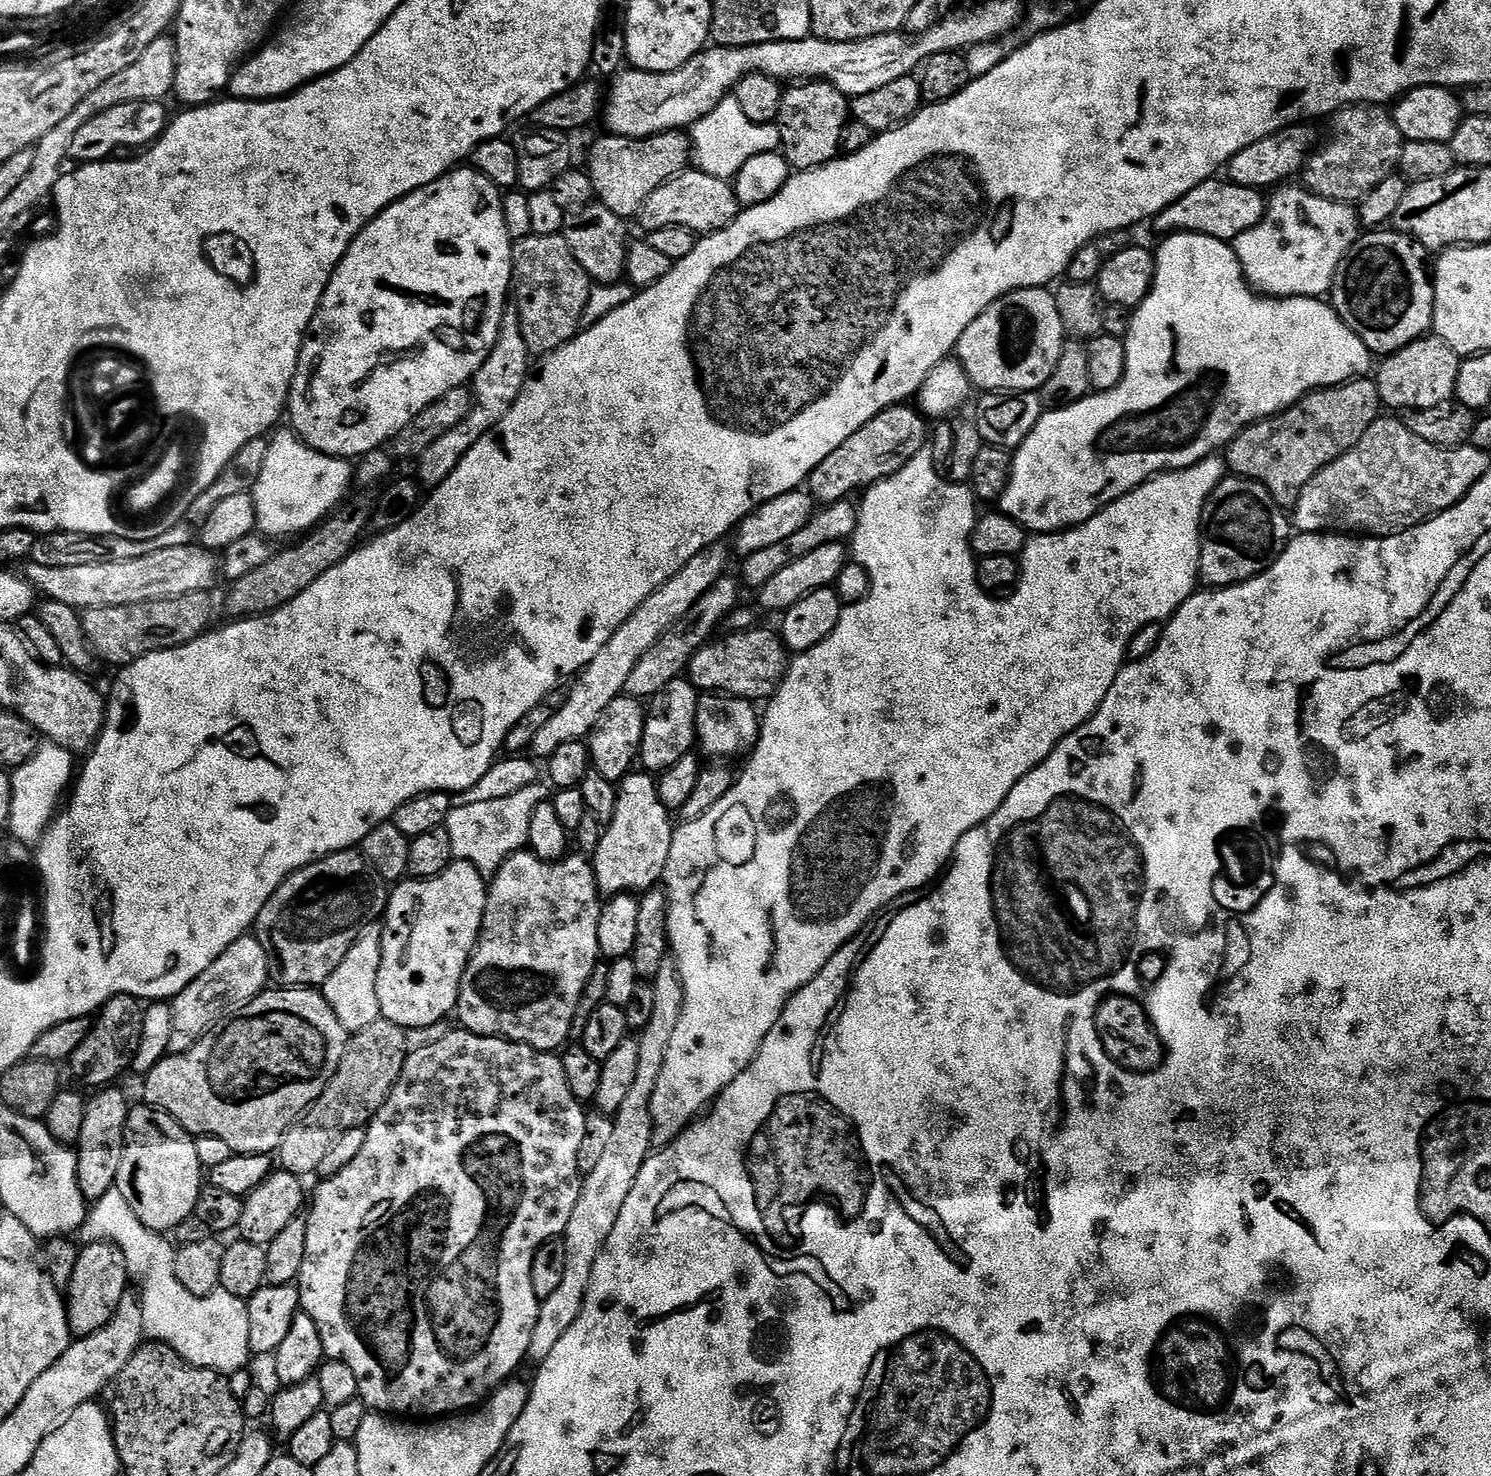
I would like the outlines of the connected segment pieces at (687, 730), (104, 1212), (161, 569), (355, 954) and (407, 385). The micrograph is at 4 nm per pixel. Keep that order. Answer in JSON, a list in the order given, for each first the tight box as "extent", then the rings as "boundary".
[{"extent":[639,678,701,774],"boundary":[[[687,678],[670,682],[670,686],[663,688],[657,696],[651,697],[646,708],[646,726],[642,734],[639,759],[639,763],[649,773],[659,774],[670,770],[674,762],[686,758],[686,754],[697,747],[696,715],[700,697],[701,693]]]},{"extent":[78,1187,250,1374],"boundary":[[[116,1187],[102,1194],[91,1205],[78,1233],[81,1245],[113,1244],[126,1258],[128,1275],[140,1283],[142,1326],[149,1341],[170,1346],[186,1362],[199,1368],[231,1374],[250,1360],[250,1318],[245,1301],[234,1294],[217,1290],[208,1296],[195,1296],[178,1282],[174,1274],[176,1248],[161,1233],[138,1222],[138,1214]]]},{"extent":[22,542,222,610],"boundary":[[[191,542],[157,550],[142,558],[126,558],[122,562],[103,560],[86,566],[38,566],[28,562],[23,565],[22,575],[34,585],[37,593],[49,600],[66,602],[77,610],[105,608],[106,606],[130,606],[138,602],[178,598],[182,594],[208,592],[221,575],[222,564],[215,551],[199,543]]]},{"extent":[322,922,382,1034],"boundary":[[[373,922],[360,931],[359,938],[350,946],[350,954],[342,958],[342,963],[334,974],[322,985],[326,1002],[338,1014],[338,1022],[349,1034],[360,1032],[374,1021],[381,1019],[378,1006],[378,966],[382,962],[382,928]]]},{"extent":[286,166,513,458],"boundary":[[[471,166],[457,167],[442,178],[403,196],[385,212],[379,212],[354,238],[348,253],[334,270],[326,286],[326,294],[322,294],[322,302],[310,322],[308,335],[304,337],[304,345],[300,351],[300,361],[292,379],[292,389],[288,391],[286,416],[287,419],[292,419],[291,431],[305,444],[327,456],[362,458],[367,452],[383,449],[387,440],[388,443],[395,441],[396,435],[410,426],[410,422],[414,422],[414,418],[418,418],[418,414],[422,414],[422,410],[426,410],[430,402],[438,402],[442,394],[450,394],[450,390],[465,387],[484,365],[490,350],[494,350],[494,342],[498,342],[498,330],[510,304],[513,243],[506,230],[501,189]]]}]

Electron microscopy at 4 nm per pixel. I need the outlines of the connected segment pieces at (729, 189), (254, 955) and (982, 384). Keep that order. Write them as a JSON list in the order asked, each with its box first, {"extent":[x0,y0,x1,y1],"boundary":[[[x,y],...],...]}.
[{"extent":[638,170,741,234],"boundary":[[[689,170],[658,186],[658,190],[654,190],[650,198],[646,198],[646,202],[640,207],[638,223],[644,227],[645,233],[666,230],[666,226],[686,226],[691,232],[707,234],[728,228],[741,211],[736,189],[729,181],[714,178],[714,174]]]},{"extent":[169,934,269,1056],"boundary":[[[252,934],[238,938],[238,942],[227,948],[208,969],[202,970],[202,974],[198,974],[198,978],[194,978],[186,990],[172,997],[174,1031],[170,1034],[169,1053],[177,1056],[190,1050],[207,1032],[245,1008],[269,984],[268,959],[266,950],[262,950],[262,942],[258,942]]]},{"extent":[954,287,1066,392],"boundary":[[[1047,287],[1020,288],[995,300],[962,334],[954,349],[973,389],[986,392],[1034,392],[1054,374],[1066,343],[1056,297]]]}]

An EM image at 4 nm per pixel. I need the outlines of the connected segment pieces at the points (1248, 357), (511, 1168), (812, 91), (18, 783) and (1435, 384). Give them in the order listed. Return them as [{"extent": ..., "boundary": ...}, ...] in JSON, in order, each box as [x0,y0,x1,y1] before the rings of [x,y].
[{"extent":[998,232,1374,534],"boundary":[[[1174,232],[1163,237],[1160,249],[1155,249],[1156,277],[1148,296],[1132,312],[1130,330],[1124,340],[1126,346],[1126,374],[1124,380],[1109,392],[1089,394],[1085,400],[1078,401],[1069,408],[1053,408],[1045,411],[1038,426],[1015,449],[1012,458],[1012,477],[1006,490],[998,501],[999,511],[1014,518],[1032,534],[1063,532],[1084,524],[1094,514],[1098,514],[1107,504],[1113,504],[1118,498],[1130,494],[1140,484],[1145,484],[1153,476],[1162,472],[1177,472],[1180,468],[1189,468],[1202,462],[1207,456],[1217,455],[1227,449],[1228,444],[1243,428],[1250,426],[1255,420],[1264,420],[1268,416],[1276,416],[1284,409],[1294,406],[1307,392],[1315,388],[1332,388],[1336,384],[1344,384],[1347,380],[1364,378],[1373,371],[1374,353],[1370,351],[1342,322],[1342,318],[1331,303],[1315,296],[1266,296],[1256,291],[1249,284],[1242,266],[1236,257],[1236,249],[1229,241],[1210,238],[1206,234],[1190,234]]]},{"extent":[298,1030,588,1418],"boundary":[[[450,1030],[438,1042],[430,1042],[421,1048],[412,1048],[406,1062],[402,1066],[402,1074],[390,1090],[390,1098],[378,1110],[374,1119],[366,1125],[366,1146],[362,1146],[359,1154],[354,1154],[354,1162],[346,1166],[346,1170],[338,1170],[328,1180],[317,1183],[316,1193],[311,1193],[310,1203],[306,1208],[308,1225],[306,1226],[306,1258],[302,1262],[302,1270],[298,1287],[300,1290],[300,1306],[303,1315],[314,1318],[314,1326],[318,1326],[318,1334],[322,1334],[322,1346],[325,1357],[329,1360],[341,1360],[350,1366],[354,1378],[358,1378],[359,1399],[364,1401],[365,1408],[376,1414],[387,1414],[392,1418],[447,1418],[453,1414],[463,1413],[484,1403],[501,1384],[513,1379],[520,1368],[520,1363],[528,1360],[530,1342],[534,1334],[534,1326],[538,1322],[541,1300],[534,1294],[534,1286],[530,1282],[530,1266],[534,1266],[534,1254],[548,1240],[563,1237],[566,1226],[570,1222],[570,1214],[574,1214],[574,1206],[578,1206],[578,1194],[582,1187],[582,1173],[578,1170],[578,1149],[582,1142],[582,1133],[586,1131],[588,1112],[585,1105],[574,1098],[570,1090],[570,1082],[566,1082],[564,1061],[556,1052],[539,1052],[525,1044],[515,1044],[513,1040],[502,1040],[498,1036],[479,1036],[473,1032]]]},{"extent":[775,80,850,172],"boundary":[[[824,80],[796,82],[785,87],[782,110],[775,126],[780,132],[780,148],[789,169],[809,172],[822,168],[841,155],[842,134],[850,122],[850,100]]]},{"extent":[7,742,73,846],"boundary":[[[44,742],[27,762],[11,773],[14,798],[10,801],[10,822],[7,826],[11,839],[29,846],[39,845],[41,838],[44,837],[44,831],[61,807],[62,797],[73,783],[72,760],[73,753],[67,752],[61,744]]]},{"extent":[1374,334,1461,410],"boundary":[[[1435,334],[1423,336],[1420,340],[1410,342],[1410,346],[1391,352],[1379,361],[1374,372],[1381,405],[1385,409],[1430,410],[1434,406],[1449,403],[1456,395],[1460,361],[1461,357]]]}]

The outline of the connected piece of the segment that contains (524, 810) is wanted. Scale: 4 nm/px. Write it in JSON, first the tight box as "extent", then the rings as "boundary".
{"extent":[445,780,551,880],"boundary":[[[539,780],[507,798],[452,808],[445,828],[450,834],[453,857],[471,862],[486,880],[492,879],[509,857],[527,847],[532,814],[551,796],[551,787]]]}

